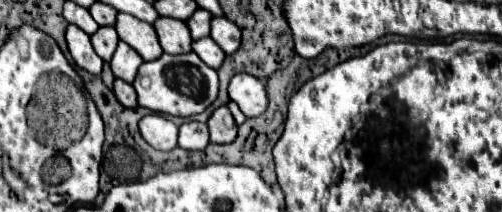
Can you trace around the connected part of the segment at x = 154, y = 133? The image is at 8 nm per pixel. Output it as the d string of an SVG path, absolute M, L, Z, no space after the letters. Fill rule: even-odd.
M147 114L139 122L139 132L155 150L173 150L177 146L177 126L163 116Z

